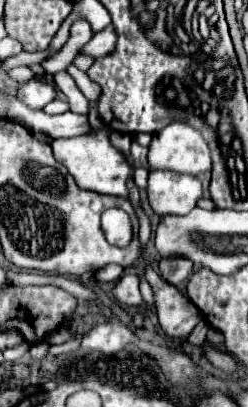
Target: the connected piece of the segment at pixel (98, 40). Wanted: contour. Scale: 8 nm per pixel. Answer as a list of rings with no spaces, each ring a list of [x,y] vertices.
[[[107,25],[103,31],[93,35],[89,45],[85,45],[85,49],[81,53],[87,53],[91,57],[105,57],[105,55],[111,55],[115,51],[115,45],[117,45],[115,27]]]

